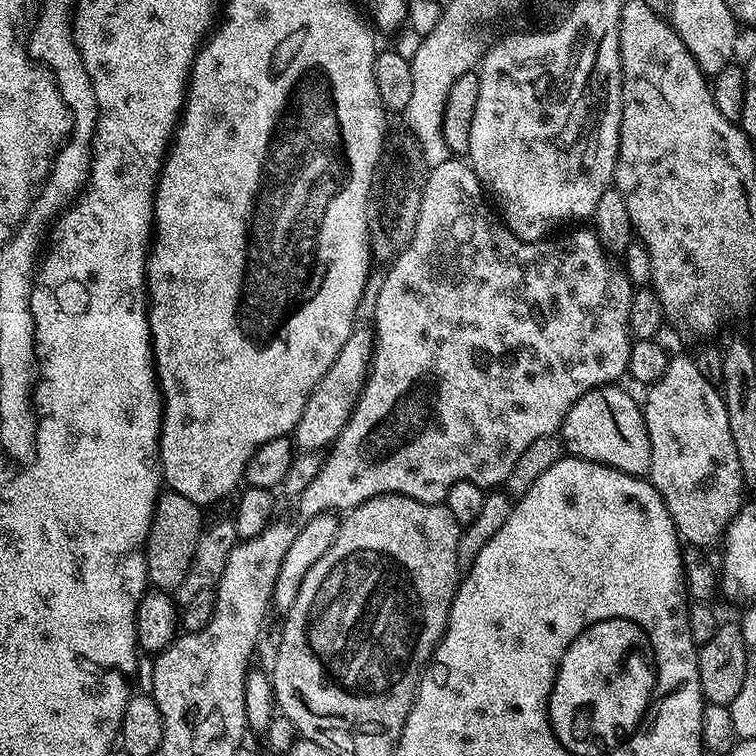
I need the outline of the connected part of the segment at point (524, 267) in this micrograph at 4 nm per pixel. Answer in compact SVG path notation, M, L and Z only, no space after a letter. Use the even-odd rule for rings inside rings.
M450 158L427 169L416 233L396 259L391 261L389 268L392 269L385 274L384 281L380 284L380 293L376 296L374 347L368 379L364 381L364 391L357 398L352 417L340 431L336 443L331 445L330 451L323 457L318 474L314 474L314 482L310 482L310 486L306 486L306 490L302 490L298 497L301 517L347 514L375 496L409 496L418 502L443 504L450 486L463 480L474 482L485 490L495 489L507 481L510 470L514 470L518 458L526 450L526 446L534 442L534 438L551 436L559 429L564 423L564 415L574 402L578 402L578 398L582 398L582 394L611 385L628 371L633 341L628 319L634 285L628 281L623 267L617 261L615 264L612 261L615 259L605 252L595 231L591 227L580 226L577 227L580 228L577 232L560 236L557 240L545 238L533 242L518 239L498 215L497 209L490 206L486 199L486 189L472 165L460 160Z

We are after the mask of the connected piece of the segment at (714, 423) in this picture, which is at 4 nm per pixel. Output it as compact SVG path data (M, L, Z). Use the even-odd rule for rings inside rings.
M687 354L673 355L666 366L666 374L662 374L662 378L658 378L658 382L651 385L647 392L648 397L643 397L642 407L652 447L652 484L666 502L681 541L705 550L711 549L711 544L723 537L728 523L740 511L746 490L738 453L730 436L729 419L721 389L702 378L693 357Z

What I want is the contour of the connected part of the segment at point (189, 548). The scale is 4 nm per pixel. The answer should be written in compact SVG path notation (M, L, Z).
M164 490L157 496L148 540L144 544L146 570L151 587L173 590L172 588L184 584L186 570L190 570L190 562L198 546L198 538L206 527L206 520L200 517L200 512L202 512L201 505L190 502L190 498L177 492Z

